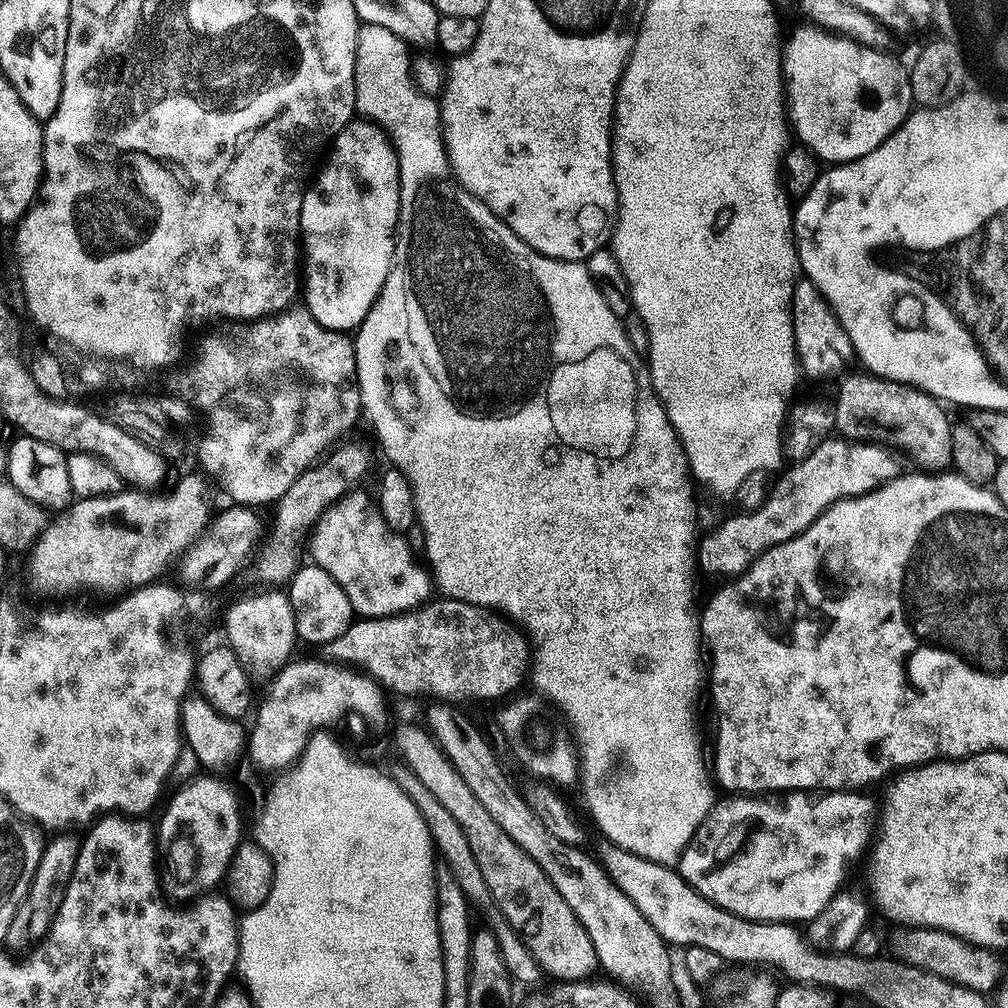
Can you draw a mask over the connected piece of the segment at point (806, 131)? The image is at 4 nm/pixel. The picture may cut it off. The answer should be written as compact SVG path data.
M803 26L792 37L787 37L786 43L782 48L782 67L784 69L784 90L786 93L786 112L790 117L791 127L794 129L796 136L801 145L808 151L815 154L816 159L821 162L827 162L829 165L846 164L849 160L857 160L866 154L870 154L870 150L877 148L883 140L889 136L892 131L897 128L900 123L908 117L909 112L913 111L914 101L912 99L912 80L904 73L904 68L892 56L887 56L887 51L879 48L867 48L861 44L855 44L853 40L848 40L845 36L837 36L831 32L825 32L815 26Z

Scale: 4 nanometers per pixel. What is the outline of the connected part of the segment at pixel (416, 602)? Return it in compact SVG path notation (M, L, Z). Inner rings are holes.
M350 490L338 498L316 521L316 527L310 533L312 540L311 563L317 564L350 598L350 606L357 617L377 620L383 616L398 616L411 612L427 603L434 592L434 581L425 565L416 561L417 553L412 550L407 539L395 532L383 520L377 508L377 501L361 490Z

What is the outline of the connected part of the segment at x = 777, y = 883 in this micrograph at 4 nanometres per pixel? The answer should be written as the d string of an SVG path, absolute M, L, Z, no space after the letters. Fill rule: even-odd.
M788 790L783 795L736 794L728 798L732 800L717 799L680 856L679 874L698 894L744 919L809 922L841 891L848 860L873 839L872 800L864 794L841 790L811 800L803 791Z

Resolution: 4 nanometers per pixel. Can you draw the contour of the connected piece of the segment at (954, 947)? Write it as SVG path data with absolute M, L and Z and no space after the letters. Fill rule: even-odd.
M908 928L912 936L904 940L908 944L908 956L912 956L913 969L936 975L963 988L969 988L981 994L988 994L997 987L1002 975L1000 960L990 948L979 948L976 944L967 944L949 932L937 928Z

